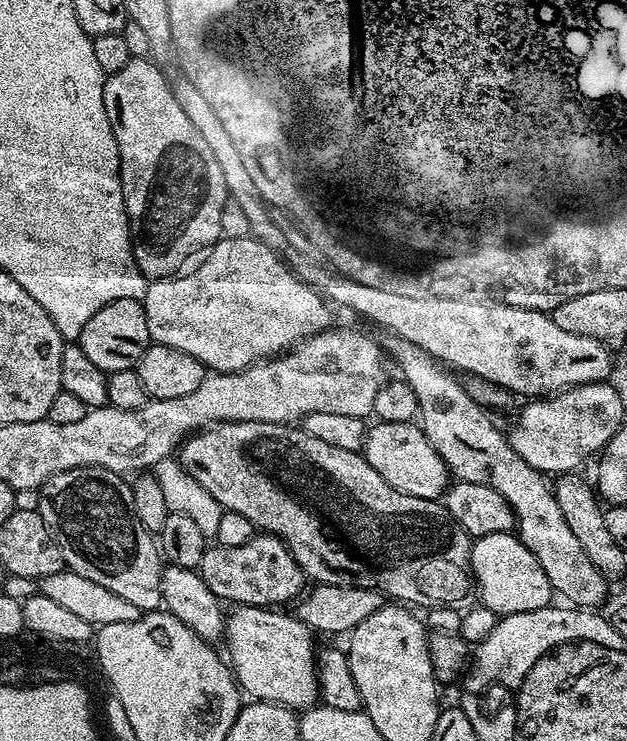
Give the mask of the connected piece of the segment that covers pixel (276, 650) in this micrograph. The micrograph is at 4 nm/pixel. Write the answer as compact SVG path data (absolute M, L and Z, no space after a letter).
M241 604L239 606L233 607L227 613L226 623L224 625L224 634L223 639L228 640L228 652L226 651L227 659L230 661L230 667L232 669L232 675L236 677L236 683L240 685L241 689L245 693L248 692L253 701L265 700L271 704L281 704L287 708L293 710L307 710L317 703L319 694L320 694L320 682L318 679L318 644L315 644L312 639L314 639L314 633L312 629L305 626L301 620L296 619L295 615L288 614L286 616L285 611L282 610L273 610L271 608L255 608L254 606L246 606Z

